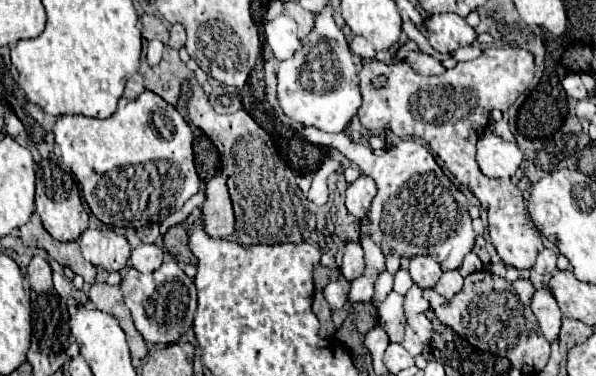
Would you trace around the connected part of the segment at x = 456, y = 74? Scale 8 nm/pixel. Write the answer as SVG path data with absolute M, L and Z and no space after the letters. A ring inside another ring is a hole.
M485 48L479 58L457 62L455 68L445 70L441 76L419 76L405 62L379 64L379 60L365 62L359 72L363 104L359 106L357 116L361 126L371 132L391 130L401 138L423 138L447 164L449 172L479 198L481 208L487 208L493 246L497 248L501 260L517 270L533 268L537 252L543 250L541 234L529 218L523 192L511 180L491 180L481 174L475 162L475 144L489 124L491 110L503 106L503 102L509 108L509 104L525 92L533 74L533 54L523 48ZM375 76L385 76L385 86L375 88Z

